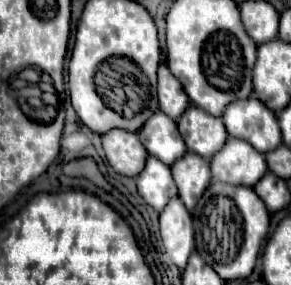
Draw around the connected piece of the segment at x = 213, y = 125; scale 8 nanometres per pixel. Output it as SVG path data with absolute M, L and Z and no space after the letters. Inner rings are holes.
M193 104L177 120L177 128L187 144L187 150L203 158L211 158L227 140L223 120L203 112L199 106Z

